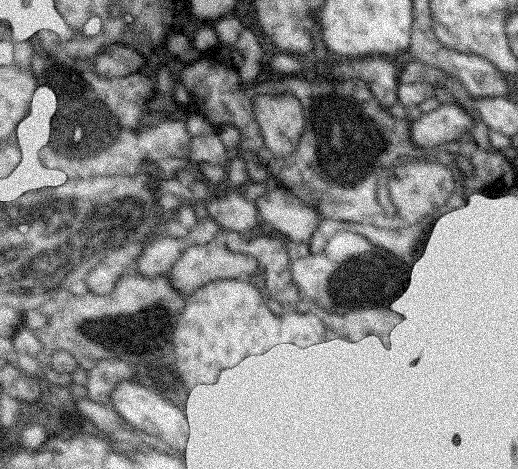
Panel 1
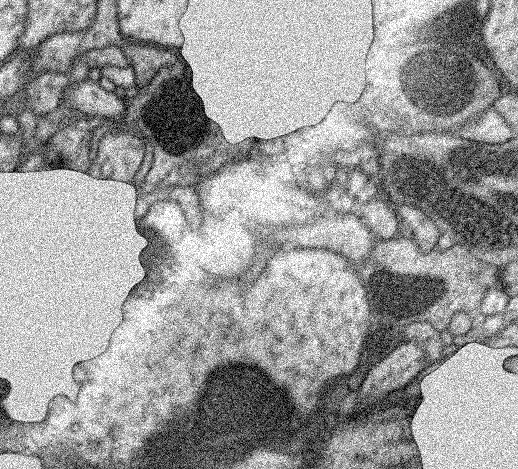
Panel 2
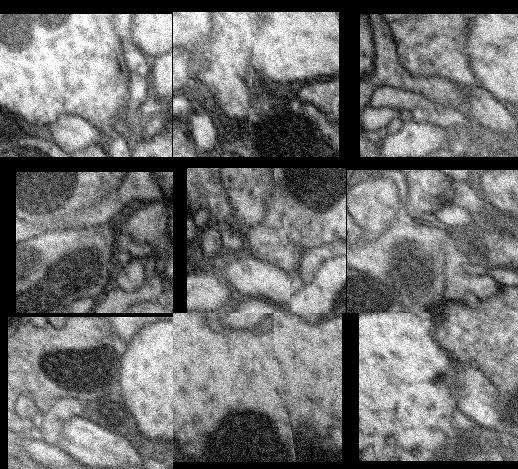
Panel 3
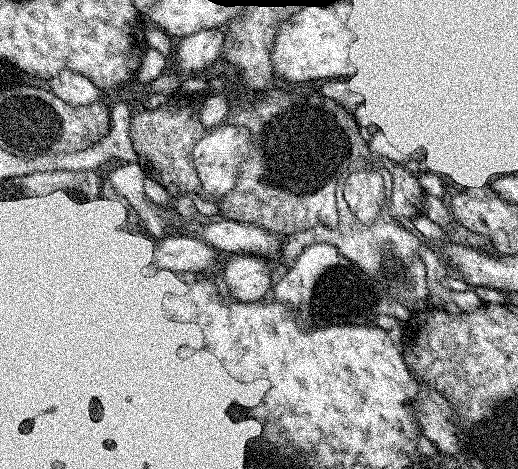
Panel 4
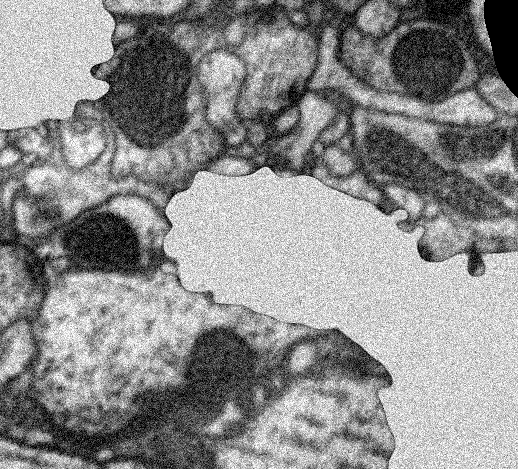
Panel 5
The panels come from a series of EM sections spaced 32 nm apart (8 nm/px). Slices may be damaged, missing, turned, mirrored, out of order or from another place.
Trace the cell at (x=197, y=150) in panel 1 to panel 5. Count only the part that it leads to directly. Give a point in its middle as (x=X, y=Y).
(x=287, y=120)

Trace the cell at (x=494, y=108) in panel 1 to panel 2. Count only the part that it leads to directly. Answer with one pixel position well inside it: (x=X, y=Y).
(x=46, y=91)

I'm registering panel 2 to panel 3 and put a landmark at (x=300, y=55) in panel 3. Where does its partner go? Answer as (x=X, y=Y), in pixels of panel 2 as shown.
(x=169, y=21)

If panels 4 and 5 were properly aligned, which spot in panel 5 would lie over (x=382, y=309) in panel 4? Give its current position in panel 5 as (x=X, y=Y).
(x=62, y=251)

